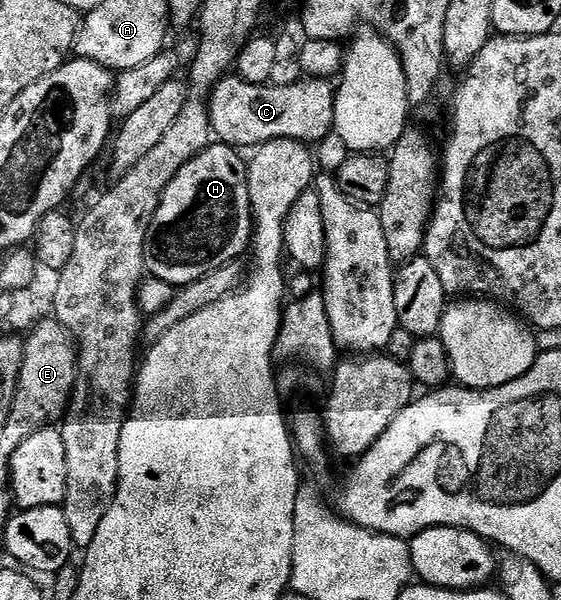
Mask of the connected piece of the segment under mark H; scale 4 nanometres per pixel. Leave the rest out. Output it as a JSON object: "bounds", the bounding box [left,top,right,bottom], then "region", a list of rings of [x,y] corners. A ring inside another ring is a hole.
{"bounds":[147,141,255,288],"region":[[[222,141],[212,142],[210,147],[206,147],[197,157],[189,160],[177,173],[177,177],[164,189],[157,213],[154,219],[151,220],[151,229],[147,237],[147,271],[154,278],[172,284],[176,288],[186,287],[187,284],[205,277],[211,271],[218,271],[224,265],[234,264],[236,262],[234,259],[238,255],[243,255],[246,251],[248,254],[255,234],[255,216],[251,213],[251,197],[249,195],[249,185],[247,184],[247,163],[239,155],[242,154],[236,148],[229,147]]]}

